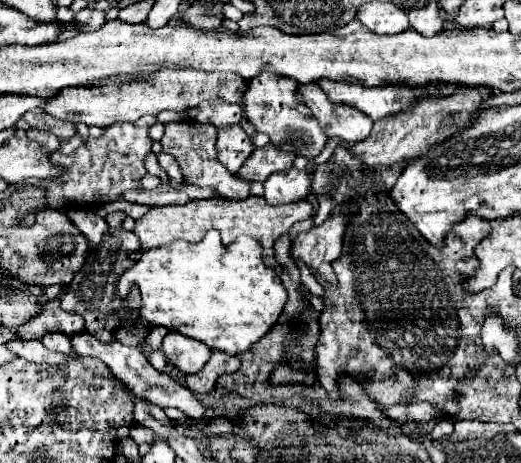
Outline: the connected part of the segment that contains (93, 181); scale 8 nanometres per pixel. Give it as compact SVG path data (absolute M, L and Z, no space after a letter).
M140 117L138 121L134 123L118 123L118 125L110 125L104 129L104 133L94 139L94 137L82 137L82 135L74 135L70 139L62 139L60 141L60 147L50 155L54 159L56 165L62 165L66 167L66 173L58 179L46 179L46 181L26 181L24 185L28 187L40 187L46 191L46 205L48 207L60 207L64 201L68 203L76 203L76 205L96 205L96 203L108 203L108 201L114 201L118 199L120 193L128 191L128 189L138 189L140 187L140 179L146 175L146 167L144 167L144 157L150 153L150 145L152 145L152 139L148 135L142 135L142 133L148 133L148 129L156 123L156 117Z

